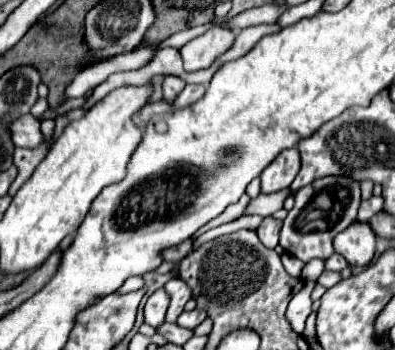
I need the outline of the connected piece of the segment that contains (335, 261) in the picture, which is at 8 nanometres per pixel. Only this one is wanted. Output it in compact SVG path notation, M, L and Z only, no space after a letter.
M333 254L331 258L327 258L325 260L325 268L327 270L335 270L335 272L341 272L343 268L347 268L349 264L347 264L347 260L341 256L341 254Z

